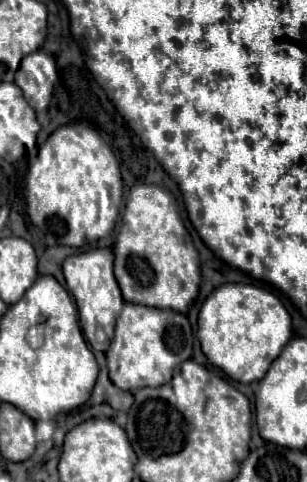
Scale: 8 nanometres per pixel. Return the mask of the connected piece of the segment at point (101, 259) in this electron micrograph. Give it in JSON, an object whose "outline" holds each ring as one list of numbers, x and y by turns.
{"outline":[[95,248,81,254,73,254,63,262,63,274,65,274,67,288,75,298,79,310,79,324,85,340,91,344,93,350,105,352,111,346,115,320,125,304,113,276,113,252,109,248]]}

